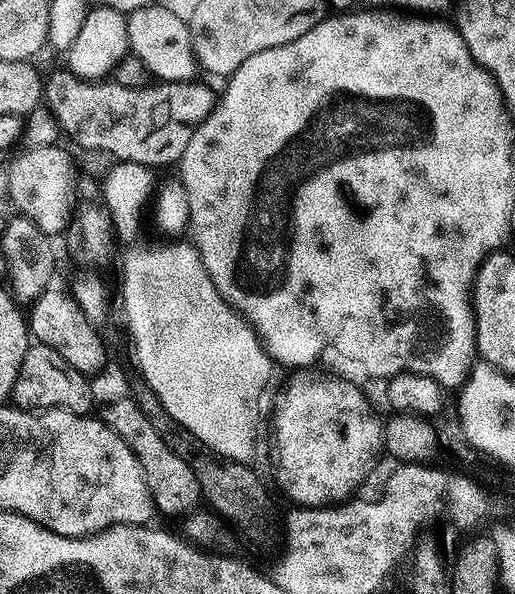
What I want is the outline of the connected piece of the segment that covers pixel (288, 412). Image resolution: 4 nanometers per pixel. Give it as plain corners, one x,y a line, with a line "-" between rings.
298,370
294,377
282,388
282,393
274,400
274,476
278,479
278,484
282,487
282,492
288,499
294,500
295,505
304,508
324,508
327,506
337,506
349,501
355,495
354,492
366,480
366,475
374,468
374,463
378,460
378,455
384,452
384,424
374,413
372,405
366,401
366,396
350,380
345,380
342,376
329,376
326,372
310,372
314,370

